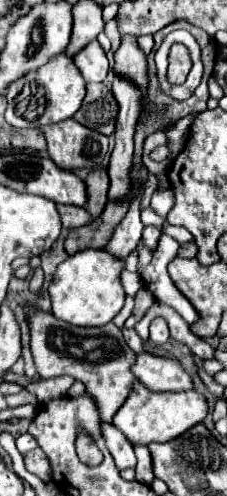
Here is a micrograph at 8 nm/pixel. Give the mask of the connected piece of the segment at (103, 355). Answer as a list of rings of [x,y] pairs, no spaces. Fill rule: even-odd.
[[[127,295],[123,308],[114,317],[113,323],[108,323],[106,327],[74,327],[70,323],[62,323],[60,319],[54,319],[50,311],[44,311],[32,303],[22,305],[30,327],[30,339],[32,339],[30,351],[32,351],[38,375],[42,379],[70,375],[82,381],[86,385],[86,393],[94,399],[106,423],[112,421],[114,413],[122,407],[122,403],[130,395],[132,383],[136,381],[132,373],[132,363],[136,359],[136,353],[144,352],[142,339],[138,334],[134,334],[136,331],[124,327],[126,319],[132,314],[134,305],[134,298]]]

